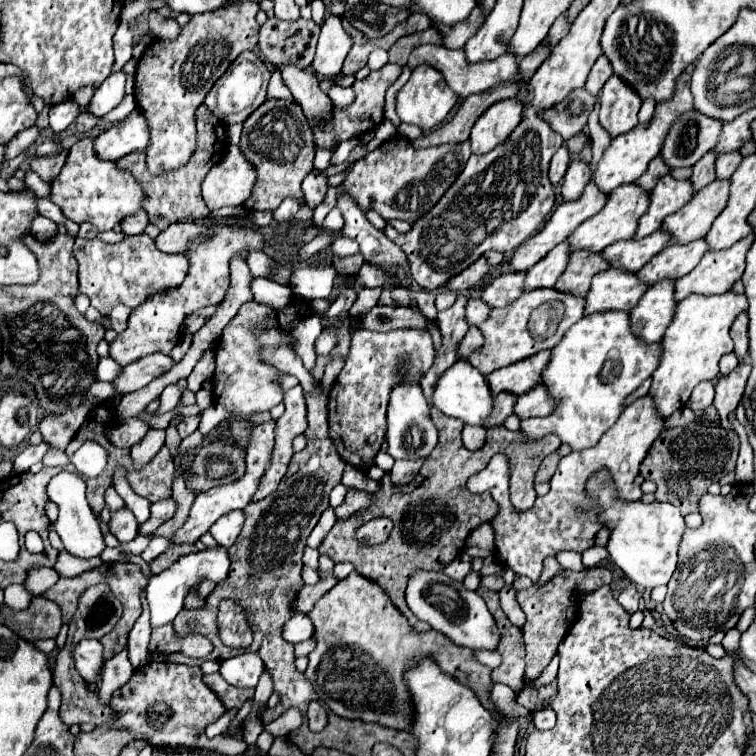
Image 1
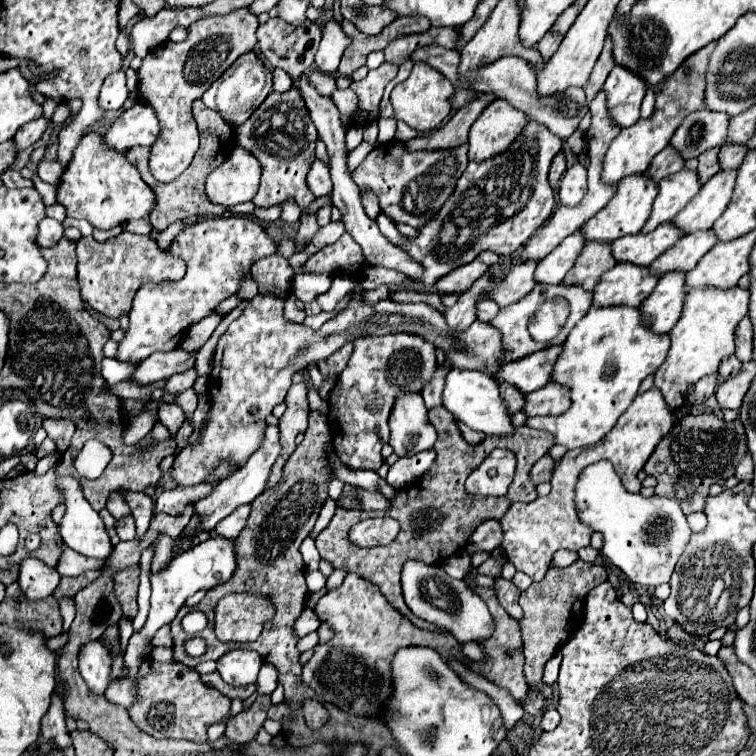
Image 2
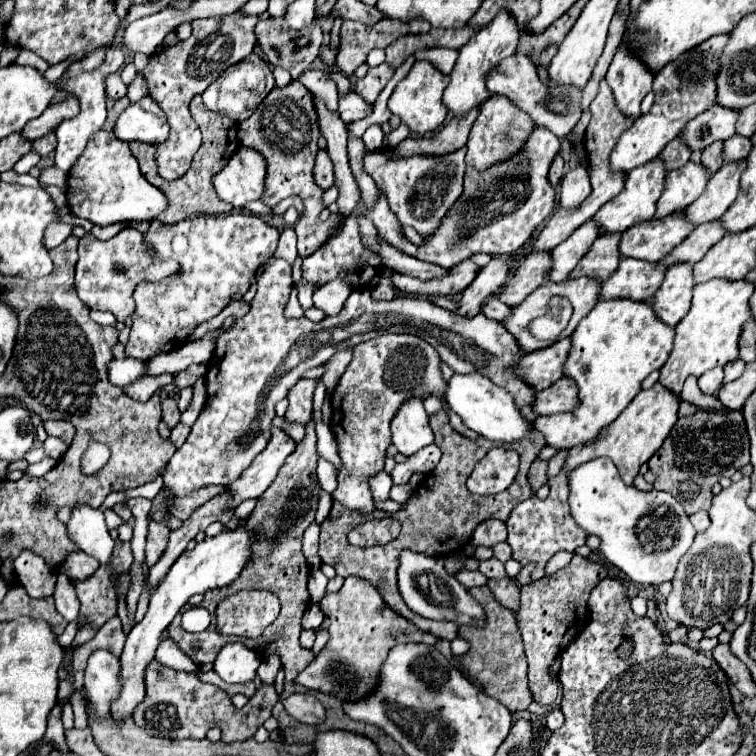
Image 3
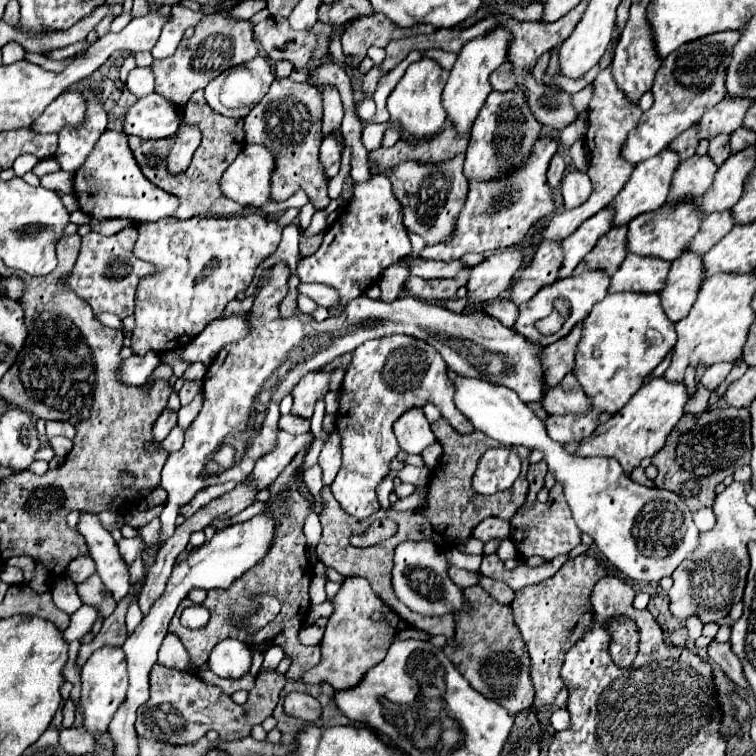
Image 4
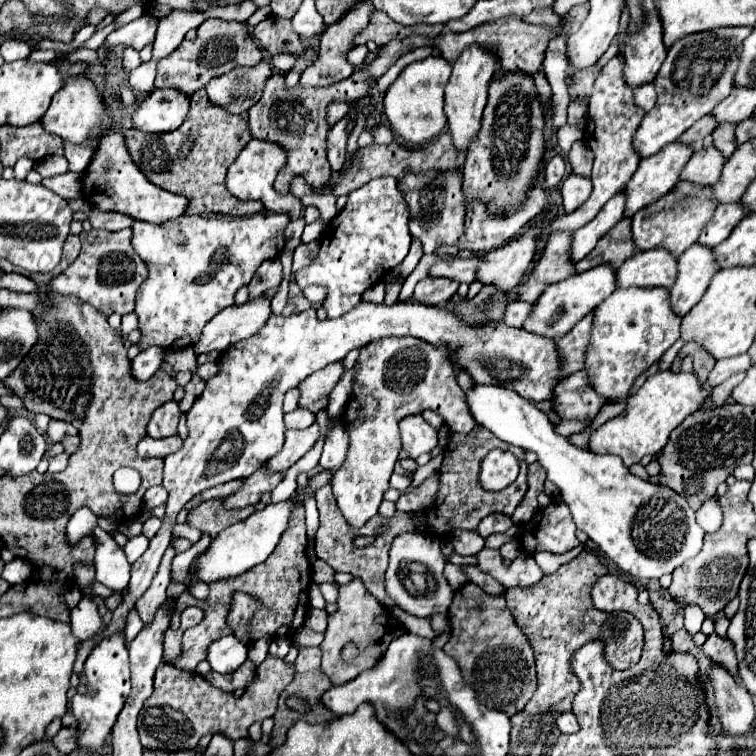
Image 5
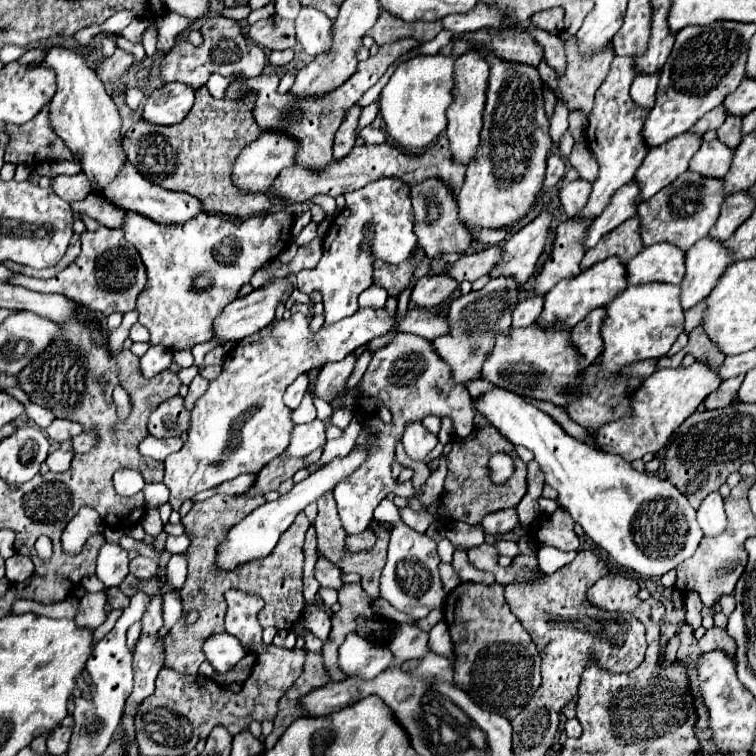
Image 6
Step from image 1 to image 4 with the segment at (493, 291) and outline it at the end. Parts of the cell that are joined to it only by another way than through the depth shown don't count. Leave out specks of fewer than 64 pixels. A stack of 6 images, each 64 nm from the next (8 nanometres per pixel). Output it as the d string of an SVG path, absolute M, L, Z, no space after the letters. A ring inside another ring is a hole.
M544 240L530 262L528 268L520 272L520 278L512 284L510 300L516 304L528 302L532 296L538 294L540 288L558 280L560 268L564 262L564 250L560 240Z

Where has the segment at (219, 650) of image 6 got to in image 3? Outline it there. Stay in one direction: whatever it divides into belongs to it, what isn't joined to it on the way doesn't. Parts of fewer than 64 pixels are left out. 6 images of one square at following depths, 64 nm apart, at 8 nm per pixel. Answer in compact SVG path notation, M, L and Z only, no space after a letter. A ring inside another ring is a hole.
M232 642L220 648L216 660L214 660L214 672L226 680L226 682L248 682L254 678L258 666L260 666L260 656L254 650L248 650L240 642Z

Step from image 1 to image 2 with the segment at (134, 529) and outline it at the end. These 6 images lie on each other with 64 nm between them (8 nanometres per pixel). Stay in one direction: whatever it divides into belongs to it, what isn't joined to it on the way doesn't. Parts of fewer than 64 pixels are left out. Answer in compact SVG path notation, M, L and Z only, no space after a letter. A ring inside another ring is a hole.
M122 518L116 524L116 532L120 536L120 540L134 540L134 518Z

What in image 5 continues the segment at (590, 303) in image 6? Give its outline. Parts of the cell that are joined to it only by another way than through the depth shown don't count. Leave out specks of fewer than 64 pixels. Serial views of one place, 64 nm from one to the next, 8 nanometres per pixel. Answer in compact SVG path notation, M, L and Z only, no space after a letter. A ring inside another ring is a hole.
M600 264L598 268L586 270L582 274L574 274L562 282L552 284L536 302L536 312L532 312L532 318L528 318L526 328L528 332L536 332L540 336L548 338L562 338L566 332L572 330L572 326L582 320L588 312L592 312L596 306L600 306L614 290L616 290L616 270L612 264Z

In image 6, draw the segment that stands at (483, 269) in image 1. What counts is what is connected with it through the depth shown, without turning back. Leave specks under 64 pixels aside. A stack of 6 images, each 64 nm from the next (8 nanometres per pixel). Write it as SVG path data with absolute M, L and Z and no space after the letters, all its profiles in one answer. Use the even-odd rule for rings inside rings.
M424 276L416 282L412 290L412 300L426 310L434 310L438 304L444 302L454 290L458 282L450 276Z

